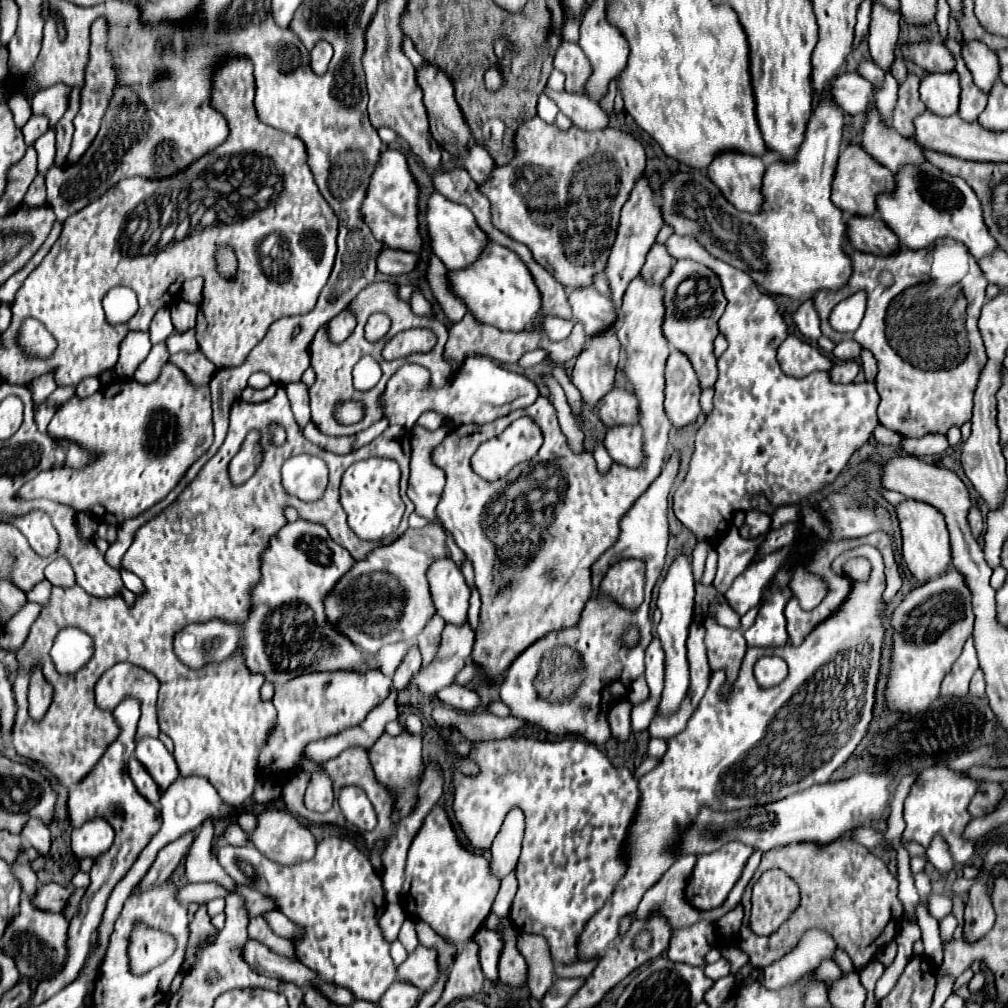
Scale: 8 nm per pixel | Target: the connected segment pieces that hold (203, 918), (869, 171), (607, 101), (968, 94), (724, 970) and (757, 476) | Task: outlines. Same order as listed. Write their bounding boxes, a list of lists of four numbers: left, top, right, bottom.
[[187,904,217,956],[831,144,895,218],[600,80,618,114],[945,38,987,122],[703,958,731,980],[665,234,879,584]]

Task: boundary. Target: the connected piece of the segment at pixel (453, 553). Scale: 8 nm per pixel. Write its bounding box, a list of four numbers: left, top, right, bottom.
[443,527,465,569]

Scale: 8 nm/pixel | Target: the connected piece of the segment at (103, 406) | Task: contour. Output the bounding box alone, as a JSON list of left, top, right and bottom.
[17,362,213,524]

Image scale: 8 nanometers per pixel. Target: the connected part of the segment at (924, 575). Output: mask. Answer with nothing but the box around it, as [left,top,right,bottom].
[897,500,951,582]

